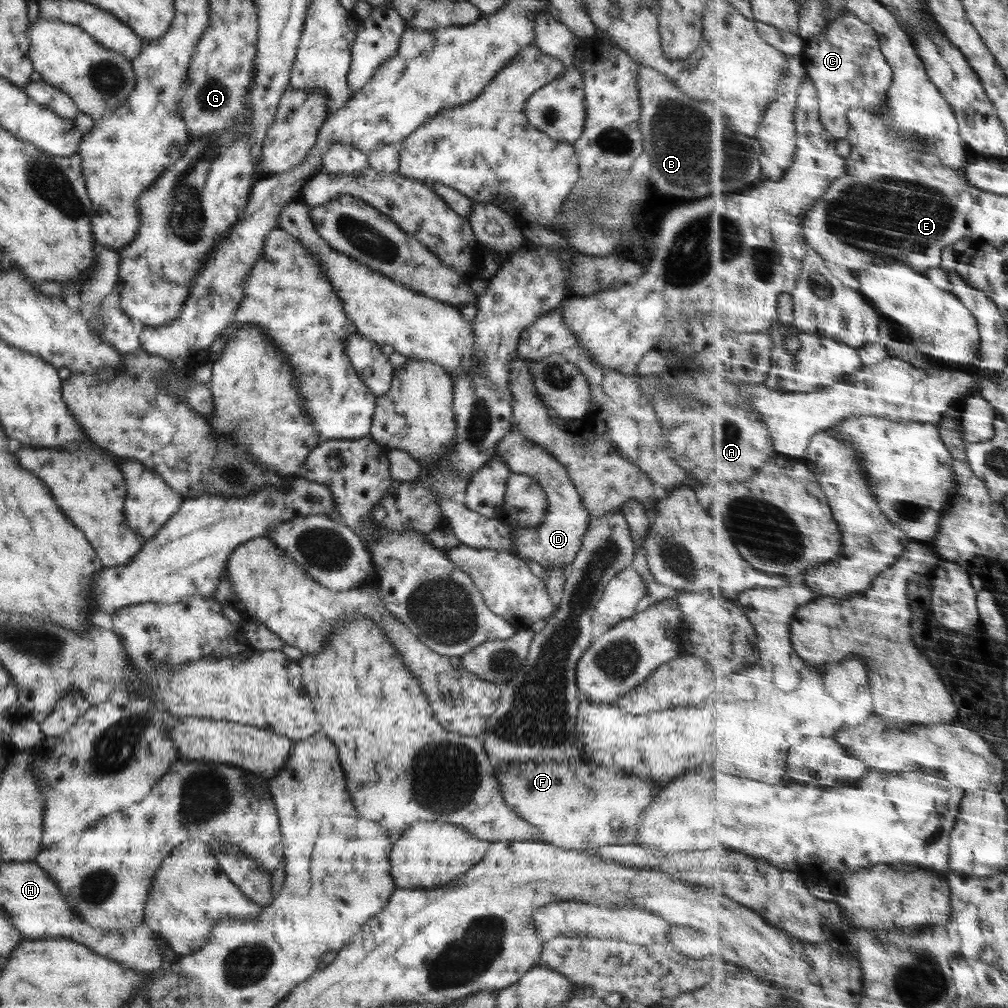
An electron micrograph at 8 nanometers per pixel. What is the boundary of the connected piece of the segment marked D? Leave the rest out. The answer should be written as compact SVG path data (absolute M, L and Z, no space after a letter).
M515 429L507 432L497 442L494 455L498 456L510 472L530 476L538 482L546 496L547 508L539 527L509 528L513 555L526 563L539 564L541 568L562 568L565 570L581 545L588 525L588 514L583 508L580 496L569 480L565 469L547 451L521 436Z

